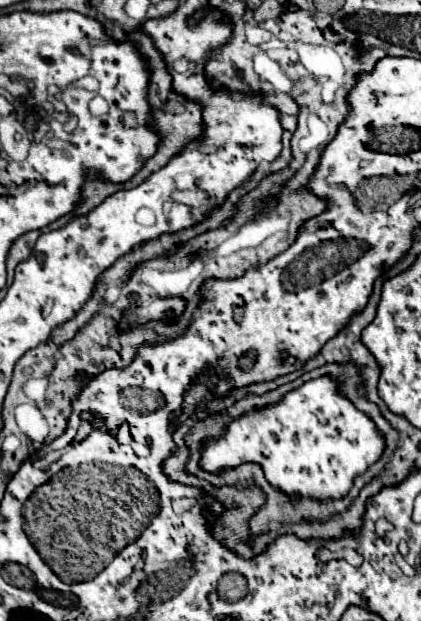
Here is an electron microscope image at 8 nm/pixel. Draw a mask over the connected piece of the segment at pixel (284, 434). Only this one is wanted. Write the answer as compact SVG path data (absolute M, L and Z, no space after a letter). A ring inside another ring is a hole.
M323 376L311 382L305 382L301 388L289 392L285 400L277 406L269 406L259 412L251 412L237 422L233 422L227 434L221 440L207 440L205 452L201 458L201 468L209 472L219 472L221 468L239 466L245 460L257 462L263 466L267 480L285 490L287 494L313 496L313 498L341 498L349 492L353 478L363 474L373 462L379 460L385 448L383 436L375 430L375 424L369 416L355 410L349 400L337 392L337 384Z

